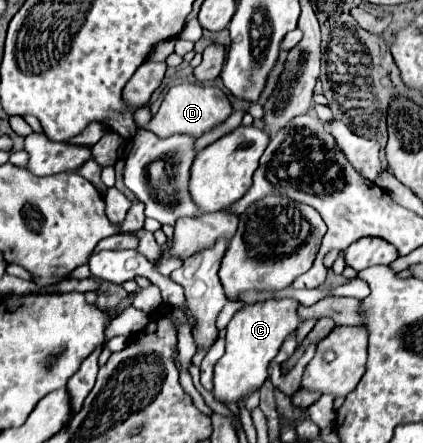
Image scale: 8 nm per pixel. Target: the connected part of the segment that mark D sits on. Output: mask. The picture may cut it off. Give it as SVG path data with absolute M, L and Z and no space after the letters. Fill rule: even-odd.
M184 82L168 90L168 94L160 104L160 110L154 114L154 118L146 128L152 130L158 138L168 138L174 134L190 134L192 138L200 138L204 132L222 124L230 114L232 114L232 102L220 88L206 86L200 82L194 84Z

